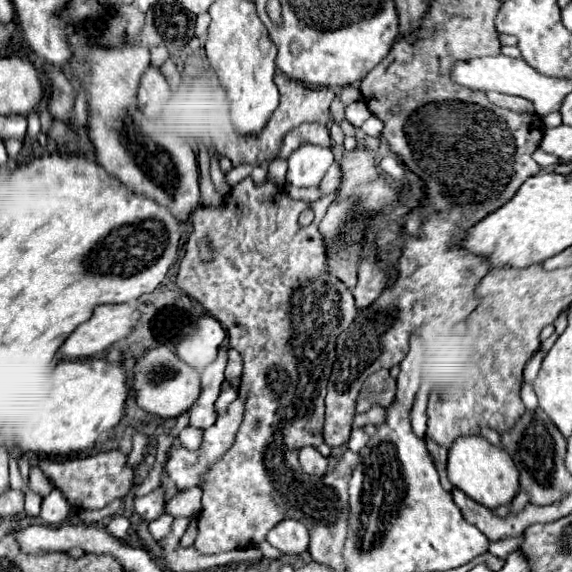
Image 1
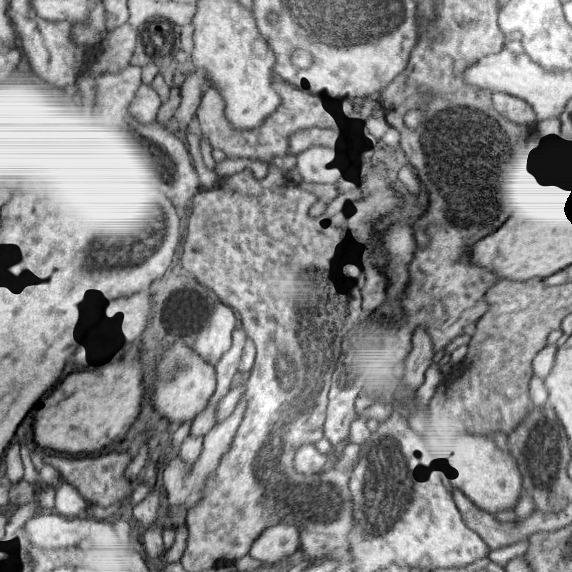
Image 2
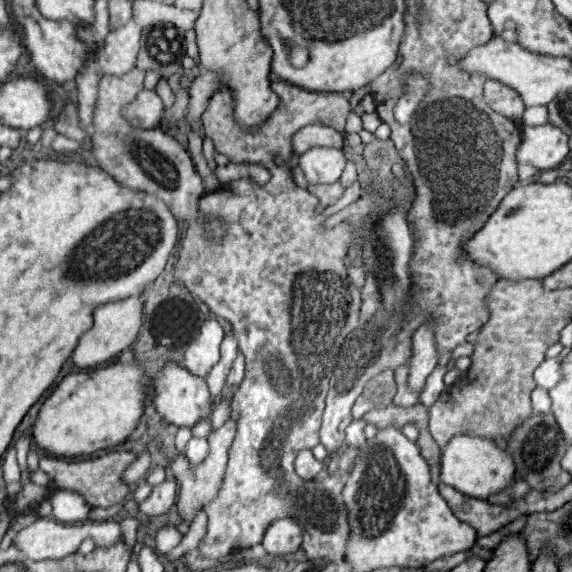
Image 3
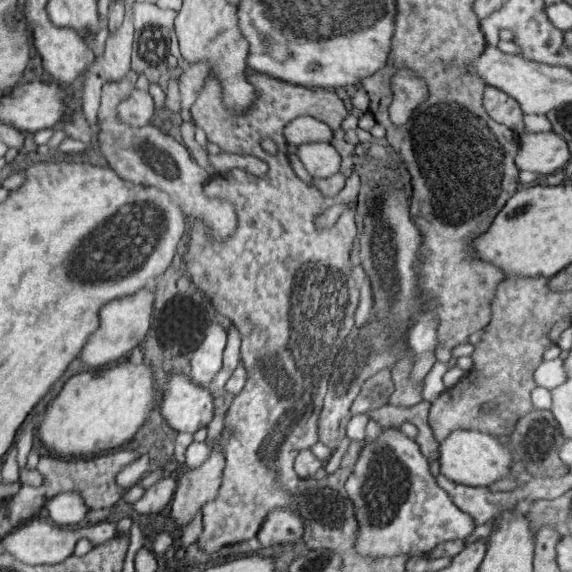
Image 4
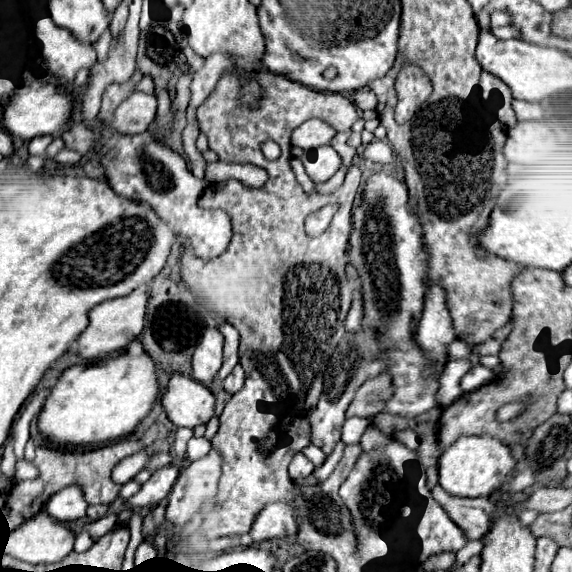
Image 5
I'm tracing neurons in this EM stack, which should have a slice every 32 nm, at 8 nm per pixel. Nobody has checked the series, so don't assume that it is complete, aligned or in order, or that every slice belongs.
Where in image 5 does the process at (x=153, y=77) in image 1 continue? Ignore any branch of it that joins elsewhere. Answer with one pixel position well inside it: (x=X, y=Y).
(x=137, y=113)

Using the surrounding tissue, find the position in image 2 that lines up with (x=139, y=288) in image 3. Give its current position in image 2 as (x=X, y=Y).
(x=149, y=280)

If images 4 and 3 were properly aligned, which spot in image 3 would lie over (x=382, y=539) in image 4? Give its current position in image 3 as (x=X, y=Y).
(x=378, y=547)

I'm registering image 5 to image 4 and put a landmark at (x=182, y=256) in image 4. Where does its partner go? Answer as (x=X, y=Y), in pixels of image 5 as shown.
(x=172, y=267)

